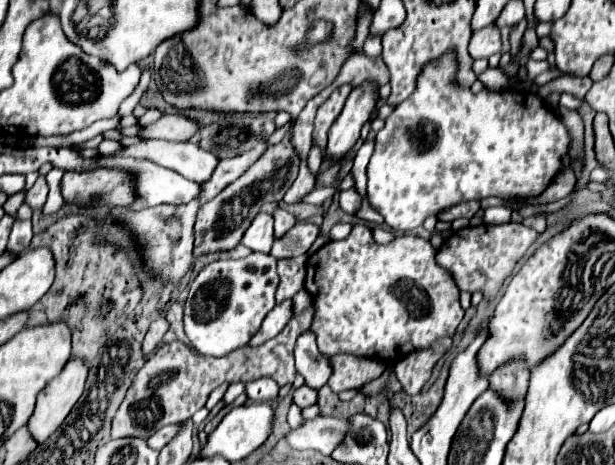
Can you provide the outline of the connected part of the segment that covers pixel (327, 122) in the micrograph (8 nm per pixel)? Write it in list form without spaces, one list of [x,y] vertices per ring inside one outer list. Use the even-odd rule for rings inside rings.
[[[341,86],[337,88],[317,110],[317,116],[315,116],[315,130],[313,130],[313,146],[319,146],[321,148],[321,154],[323,154],[323,160],[327,160],[327,154],[325,154],[325,146],[327,146],[327,132],[331,128],[331,124],[335,122],[335,118],[341,114],[343,106],[345,106],[345,100],[351,92],[351,86]]]

